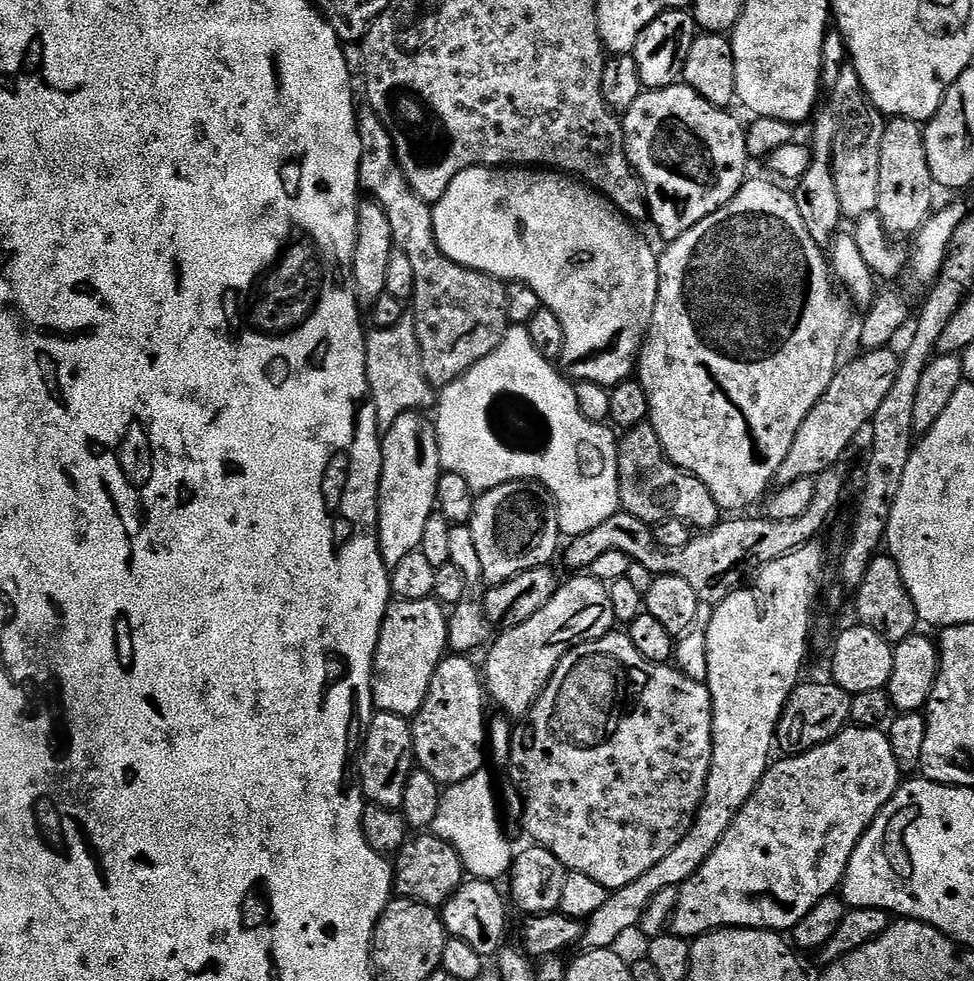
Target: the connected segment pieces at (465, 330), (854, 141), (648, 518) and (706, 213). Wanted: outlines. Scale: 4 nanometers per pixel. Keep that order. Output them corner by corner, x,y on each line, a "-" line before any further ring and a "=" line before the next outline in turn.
371,107
359,109
359,120
356,125
362,142
362,158
360,159
360,186
365,193
371,194
386,210
386,218
390,218
390,234
393,245
405,252
414,266
413,291
410,297
410,314
416,320
418,334
418,350
422,358
422,370
432,387
443,390
450,382
454,382
466,370
470,370
482,358
486,358
502,342
509,328
506,314
506,287
497,277
488,276
485,272
475,272
473,268
462,266
440,253
440,247
434,234
432,221
432,205
427,204
412,192
408,179
396,161
396,150
392,147
392,135
386,126
375,116
=
846,66
838,74
838,82
830,85
832,105
830,111
836,129
832,146
832,174
834,190
838,190
841,213
849,221
860,220
866,214
876,211
878,202
878,158
882,158
882,134
885,117
872,105
858,70
=
645,422
627,429
618,440
618,490
620,491
620,507
625,512
634,514
642,522
653,525
666,518
678,518
691,524
693,529
707,530
722,519
722,509
714,502
714,494
706,490
706,486
696,476
691,476
681,468
675,468
670,458
662,450
662,442
658,442
658,434
654,434
651,424
=
677,82
668,88
653,88
641,91
640,96
623,113
624,152
636,177
644,188
644,201
648,204
648,220
656,227
664,242
677,240
690,226
698,226
702,218
710,218
714,210
726,206
749,175
750,157
746,138
746,128
732,117
731,111
714,106
695,92
689,84

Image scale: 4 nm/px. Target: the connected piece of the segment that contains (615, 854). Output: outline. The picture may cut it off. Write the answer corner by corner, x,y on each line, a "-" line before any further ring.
613,630
597,640
585,640
584,643
575,645
561,658
556,669
552,671
550,682
545,686
543,694
536,700
536,705
532,707
532,711
528,713
523,724
524,729
521,732
520,729
513,731
512,753
508,755
506,764
507,767
512,767
512,780
516,783
521,798
524,799
524,828
528,831
529,838
532,839
531,843
545,848
550,854
554,854
554,857
558,858
558,862
564,864
568,872
587,874
589,878
594,878
594,882
602,882
602,886
606,886
609,890
621,888
634,882
634,878
642,878
642,874
646,874
646,870
650,870
658,862
662,862
662,858
666,858
666,854
670,854
670,850
674,850
674,846
678,846
678,842
682,842
685,834
692,829
692,819
696,816
697,810
700,809
700,800
704,796
704,787
708,781
708,771
712,761
712,695
705,681
690,678
671,663
655,664
642,658
642,654
638,654
638,650
634,650
634,642
630,642
628,635
623,631

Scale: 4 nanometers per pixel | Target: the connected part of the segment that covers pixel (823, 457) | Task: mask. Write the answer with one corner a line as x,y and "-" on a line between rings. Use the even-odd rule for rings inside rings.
891,347
864,350
857,360
849,364
841,363
837,367
826,394
818,398
814,410
806,414
806,422
798,426
798,434
794,434
794,446
790,446
790,454
786,454
782,466
778,466
776,471
777,485
789,484
807,476
815,478
840,462
852,439
863,428
865,431
869,427
878,406
882,406
882,398
890,394
890,386
894,386
894,378
898,378
900,356
892,351

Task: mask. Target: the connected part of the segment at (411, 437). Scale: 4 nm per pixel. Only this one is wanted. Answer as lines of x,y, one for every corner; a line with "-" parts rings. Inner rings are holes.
407,412
382,436
380,475
380,553
389,570
406,555
419,549
426,522
436,512
436,491
440,481
440,451
436,425
427,415

